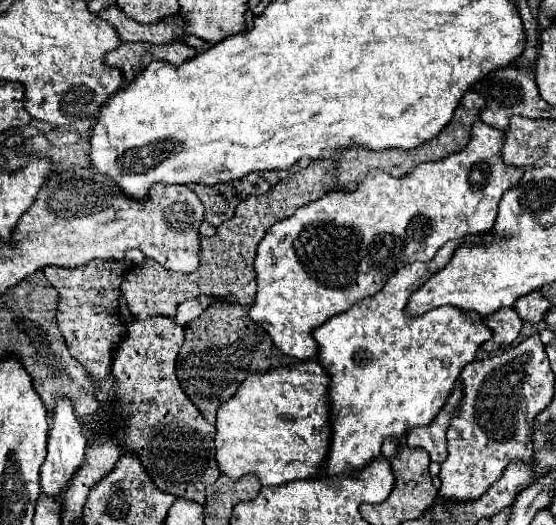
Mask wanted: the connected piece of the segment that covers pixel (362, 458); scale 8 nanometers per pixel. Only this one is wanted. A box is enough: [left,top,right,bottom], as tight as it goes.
[313,236,491,476]

